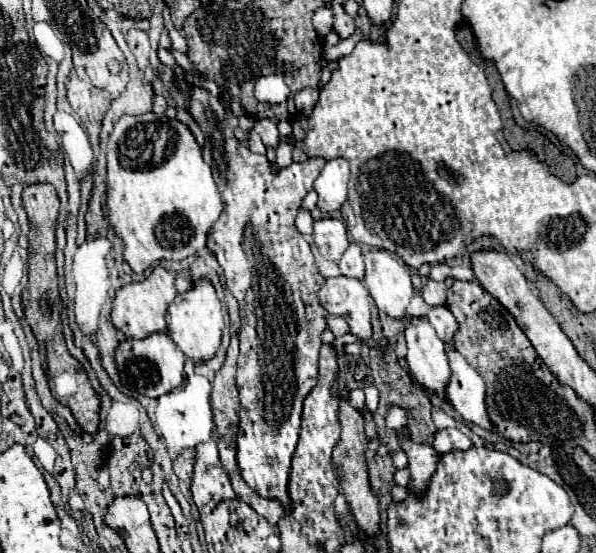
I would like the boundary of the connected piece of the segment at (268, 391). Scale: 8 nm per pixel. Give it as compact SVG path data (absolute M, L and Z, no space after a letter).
M173 76L173 82L189 86L189 114L195 118L195 122L197 122L197 124L201 126L201 130L205 132L205 154L211 154L213 178L215 178L215 184L217 184L219 194L221 194L221 200L223 200L223 212L221 212L219 222L217 222L217 224L213 226L213 230L211 230L211 238L207 240L207 248L215 254L219 266L223 268L225 284L227 284L227 288L233 292L233 296L237 298L237 302L239 302L239 312L241 312L241 332L239 332L241 354L239 354L239 360L237 360L237 364L239 364L239 368L237 368L237 388L239 388L239 398L241 398L239 432L237 432L237 466L239 466L239 474L241 474L241 478L249 484L249 488L255 490L261 498L277 498L277 500L281 500L281 504L287 504L287 502L289 502L289 496L287 496L289 464L291 464L291 456L293 456L293 452L295 452L297 438L299 438L299 424L301 424L303 400L307 398L307 394L313 390L313 386L315 386L315 382L317 382L317 356L319 356L321 332L325 330L325 316L327 316L327 312L321 308L321 304L319 304L319 300L317 300L317 288L321 286L323 276L321 276L319 270L317 270L317 264L315 264L315 258L313 258L313 252L311 252L309 242L307 242L307 248L305 248L303 236L295 230L293 220L295 220L295 216L297 216L297 212L299 212L299 206L301 206L305 194L311 192L315 178L319 176L321 168L325 166L325 160L321 160L321 158L309 158L309 160L303 162L303 164L293 162L293 164L287 166L287 168L279 168L279 166L275 164L275 170L273 170L273 168L271 168L271 162L267 160L265 154L253 154L253 152L249 152L249 150L243 148L243 144L235 138L233 126L229 126L229 114L227 114L227 110L225 110L225 106L221 104L219 98L215 98L213 94L209 94L203 86L193 86L193 84L189 84L183 76Z

